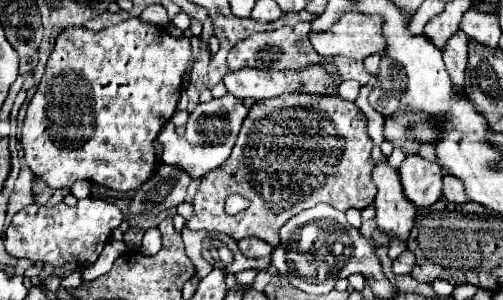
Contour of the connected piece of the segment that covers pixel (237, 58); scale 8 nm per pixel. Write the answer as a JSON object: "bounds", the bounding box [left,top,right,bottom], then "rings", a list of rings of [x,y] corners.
{"bounds":[227,27,341,85],"rings":[[[279,27],[275,31],[263,31],[263,33],[253,33],[251,37],[239,41],[239,45],[235,45],[235,49],[231,49],[229,57],[227,57],[229,69],[237,71],[241,67],[253,67],[253,69],[261,69],[261,71],[303,71],[311,65],[323,65],[327,75],[331,75],[333,83],[339,85],[341,83],[341,75],[339,69],[335,67],[331,57],[321,57],[311,41],[307,37],[299,37],[291,27]]]}

